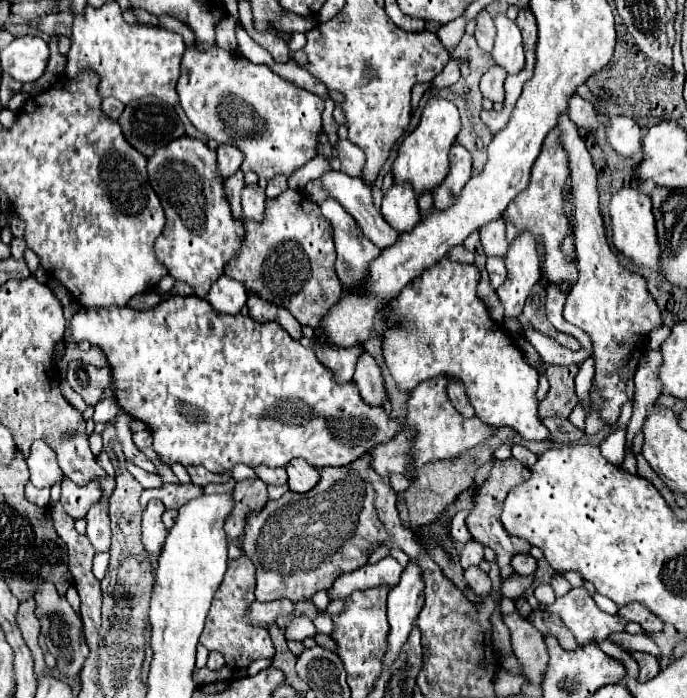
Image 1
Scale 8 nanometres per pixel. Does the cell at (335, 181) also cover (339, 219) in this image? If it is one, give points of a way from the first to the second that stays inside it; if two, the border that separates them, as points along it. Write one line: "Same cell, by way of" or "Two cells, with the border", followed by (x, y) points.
Two cells, with the border (330, 198), (336, 199), (354, 217), (364, 235), (381, 250)

